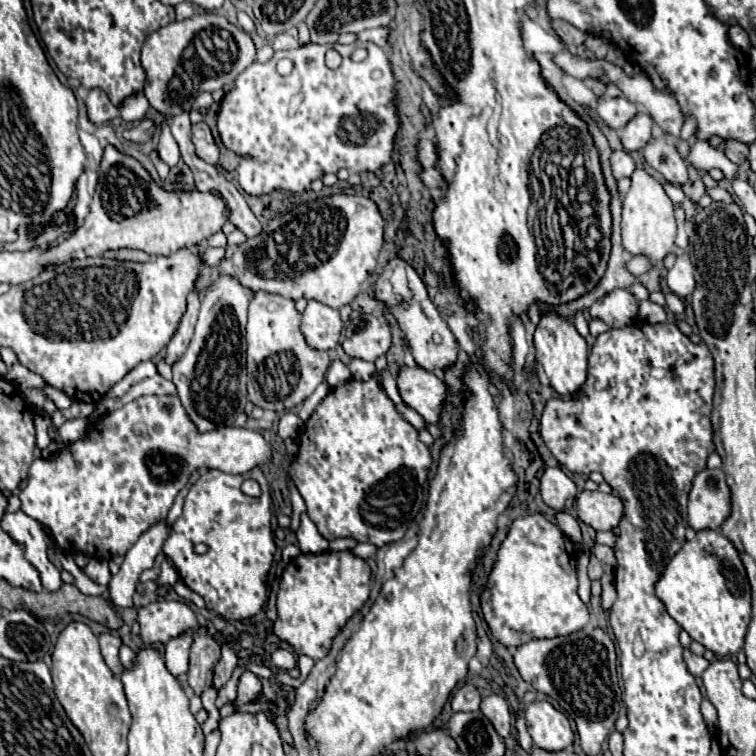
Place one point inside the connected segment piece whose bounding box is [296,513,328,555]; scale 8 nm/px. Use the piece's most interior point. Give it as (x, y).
(309, 540)

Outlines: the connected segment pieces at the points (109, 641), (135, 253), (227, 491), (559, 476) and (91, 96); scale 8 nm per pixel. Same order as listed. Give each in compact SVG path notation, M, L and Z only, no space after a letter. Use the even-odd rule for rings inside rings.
M102 633L100 635L100 649L102 649L102 657L108 665L108 669L114 673L114 675L122 675L122 669L124 665L120 663L120 657L118 657L118 651L122 647L122 639L118 635L112 635L112 633Z
M118 249L118 251L106 251L104 255L106 255L106 257L110 257L110 259L120 259L120 261L140 261L140 263L144 263L144 261L148 261L148 259L150 259L150 255L148 255L148 253L138 251L138 249Z
M208 469L190 487L186 501L184 501L184 511L176 519L176 523L172 525L172 533L164 543L162 551L178 569L180 579L206 601L208 609L220 613L228 621L252 619L268 599L266 577L268 577L268 571L272 567L272 559L274 559L274 551L276 551L276 545L272 539L272 529L270 528L272 527L271 504L270 486L269 483L266 483L260 469L252 469L252 473L244 473L244 475L228 475L228 473L216 471L216 469ZM244 479L256 479L260 483L262 495L258 499L250 499L240 491L240 485ZM196 541L206 543L210 547L206 555L196 555L192 551Z
M548 467L540 481L540 495L548 507L554 511L570 511L576 501L576 485L574 481L560 469Z
M90 89L90 91L88 91L86 109L88 109L90 121L96 123L96 125L110 123L110 121L118 115L118 109L110 103L108 95L106 95L102 89Z

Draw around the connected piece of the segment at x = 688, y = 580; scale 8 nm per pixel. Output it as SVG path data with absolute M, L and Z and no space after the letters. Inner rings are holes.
M702 529L696 531L694 539L686 539L682 549L668 561L664 567L664 573L654 585L656 597L664 603L668 615L684 629L688 635L702 643L706 649L710 649L718 657L726 657L742 649L744 635L750 623L750 583L746 577L746 569L742 565L742 559L732 545L730 539L726 539L720 529Z

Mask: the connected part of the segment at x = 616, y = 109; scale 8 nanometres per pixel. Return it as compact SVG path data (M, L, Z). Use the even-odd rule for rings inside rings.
M600 97L600 105L598 105L598 113L602 115L602 119L618 129L618 127L624 127L636 113L638 113L638 107L624 99L624 97L616 97L616 99L608 99L608 97Z

